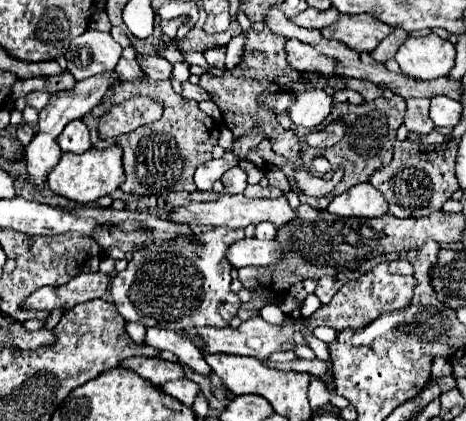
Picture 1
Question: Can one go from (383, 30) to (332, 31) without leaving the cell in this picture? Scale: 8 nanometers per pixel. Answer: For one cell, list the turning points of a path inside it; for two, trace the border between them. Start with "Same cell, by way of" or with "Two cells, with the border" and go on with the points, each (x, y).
Same cell, by way of (357, 28)

